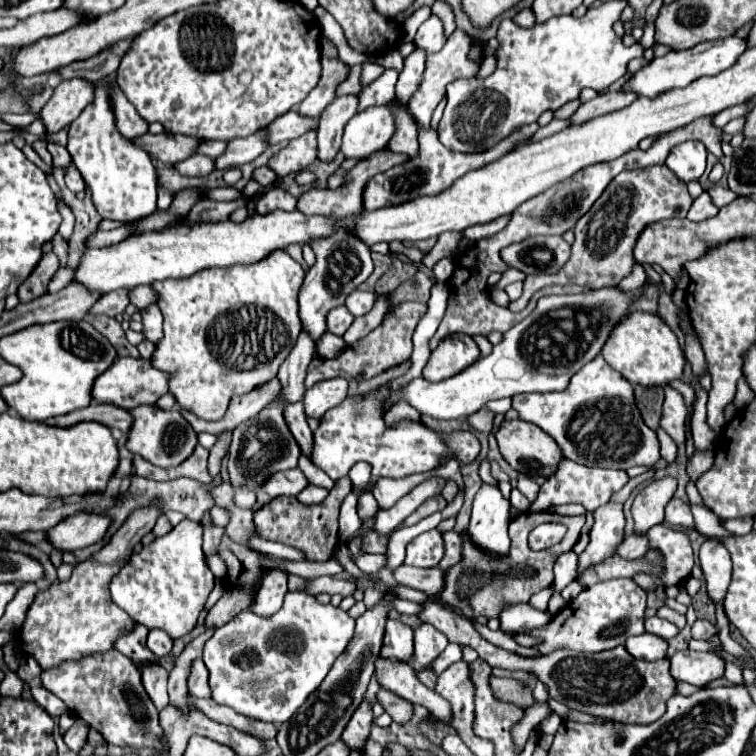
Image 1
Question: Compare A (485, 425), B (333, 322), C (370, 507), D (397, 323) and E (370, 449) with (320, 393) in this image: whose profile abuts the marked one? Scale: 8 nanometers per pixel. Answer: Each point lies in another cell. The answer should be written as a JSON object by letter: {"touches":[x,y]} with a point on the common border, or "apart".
{"A":"apart","B":"apart","C":"apart","D":{"touches":[331,378]},"E":{"touches":[333,407]}}

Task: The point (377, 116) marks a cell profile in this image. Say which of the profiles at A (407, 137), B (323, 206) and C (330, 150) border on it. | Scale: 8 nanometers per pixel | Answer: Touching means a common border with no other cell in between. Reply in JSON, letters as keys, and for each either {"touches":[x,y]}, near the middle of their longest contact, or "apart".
{"A":{"touches":[393,123]},"B":{"touches":[373,153]},"C":{"touches":[342,131]}}

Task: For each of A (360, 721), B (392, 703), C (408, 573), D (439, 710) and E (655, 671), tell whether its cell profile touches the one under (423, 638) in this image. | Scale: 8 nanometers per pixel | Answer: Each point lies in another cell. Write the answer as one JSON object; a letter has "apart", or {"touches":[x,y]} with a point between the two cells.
{"A":"apart","B":"apart","C":"apart","D":{"touches":[413,667]},"E":{"touches":[437,629]}}

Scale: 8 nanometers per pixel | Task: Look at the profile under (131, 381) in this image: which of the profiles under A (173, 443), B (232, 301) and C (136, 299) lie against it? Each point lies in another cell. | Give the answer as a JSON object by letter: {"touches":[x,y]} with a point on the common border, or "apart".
{"A":{"touches":[142,404]},"B":{"touches":[162,369]},"C":"apart"}

